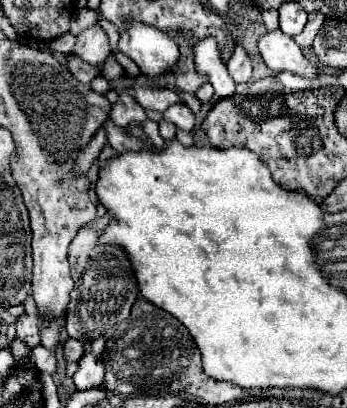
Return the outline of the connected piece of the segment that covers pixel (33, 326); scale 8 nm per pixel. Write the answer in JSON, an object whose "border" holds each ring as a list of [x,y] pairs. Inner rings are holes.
{"border":[[[31,295],[25,299],[23,307],[25,307],[25,315],[21,315],[17,321],[17,337],[29,349],[33,349],[33,347],[41,345],[41,337],[39,337],[39,329],[37,329],[37,305]]]}

